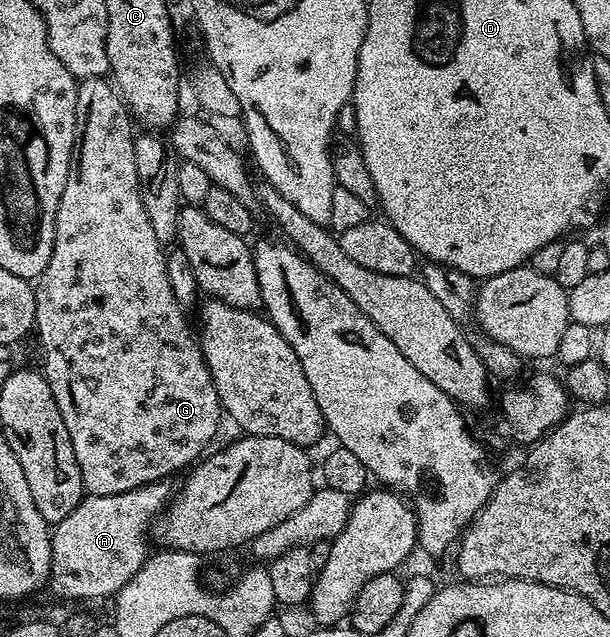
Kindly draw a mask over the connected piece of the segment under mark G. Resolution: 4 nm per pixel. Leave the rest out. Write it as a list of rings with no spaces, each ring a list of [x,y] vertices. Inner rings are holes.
[[[106,77],[84,78],[78,83],[78,88],[75,152],[71,160],[71,171],[65,180],[65,192],[57,208],[53,252],[49,256],[49,264],[45,264],[45,268],[34,283],[34,333],[39,334],[39,346],[43,349],[41,373],[53,392],[53,400],[57,400],[61,420],[65,420],[65,428],[69,428],[69,440],[73,440],[73,456],[77,456],[77,468],[81,468],[84,491],[97,496],[113,496],[117,492],[141,488],[150,482],[170,479],[172,477],[170,474],[183,469],[186,471],[192,464],[198,463],[201,455],[208,449],[206,446],[214,440],[215,433],[219,430],[221,407],[217,388],[203,359],[203,350],[199,346],[198,337],[187,327],[187,318],[183,315],[186,314],[184,307],[180,306],[177,296],[173,296],[173,288],[169,285],[164,247],[157,240],[157,236],[153,236],[149,216],[145,216],[145,204],[141,204],[137,164],[133,160],[136,131],[131,130],[131,126],[133,127],[131,111],[128,110],[127,103],[120,98],[118,89]]]

